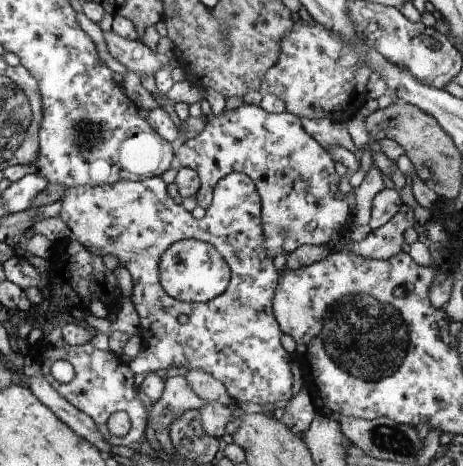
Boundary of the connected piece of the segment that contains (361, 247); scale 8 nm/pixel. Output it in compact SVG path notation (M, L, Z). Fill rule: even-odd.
M403 203L398 212L380 228L371 230L361 241L351 241L340 246L365 259L388 260L402 251L405 232L417 224L417 209Z

